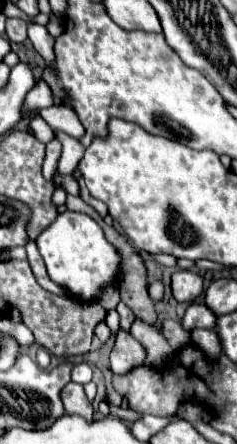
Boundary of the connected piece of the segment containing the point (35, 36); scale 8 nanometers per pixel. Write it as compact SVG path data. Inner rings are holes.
M29 23L27 33L29 33L29 41L37 49L37 53L43 57L45 65L51 65L53 59L55 59L55 55L53 55L55 39L47 33L47 29L43 25L37 25L37 23Z

